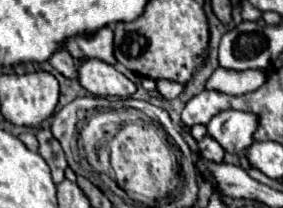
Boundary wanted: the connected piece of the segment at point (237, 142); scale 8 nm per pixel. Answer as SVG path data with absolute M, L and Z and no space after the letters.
M224 110L216 114L208 124L208 136L214 138L228 154L242 154L252 146L252 134L256 130L258 118L248 112Z

